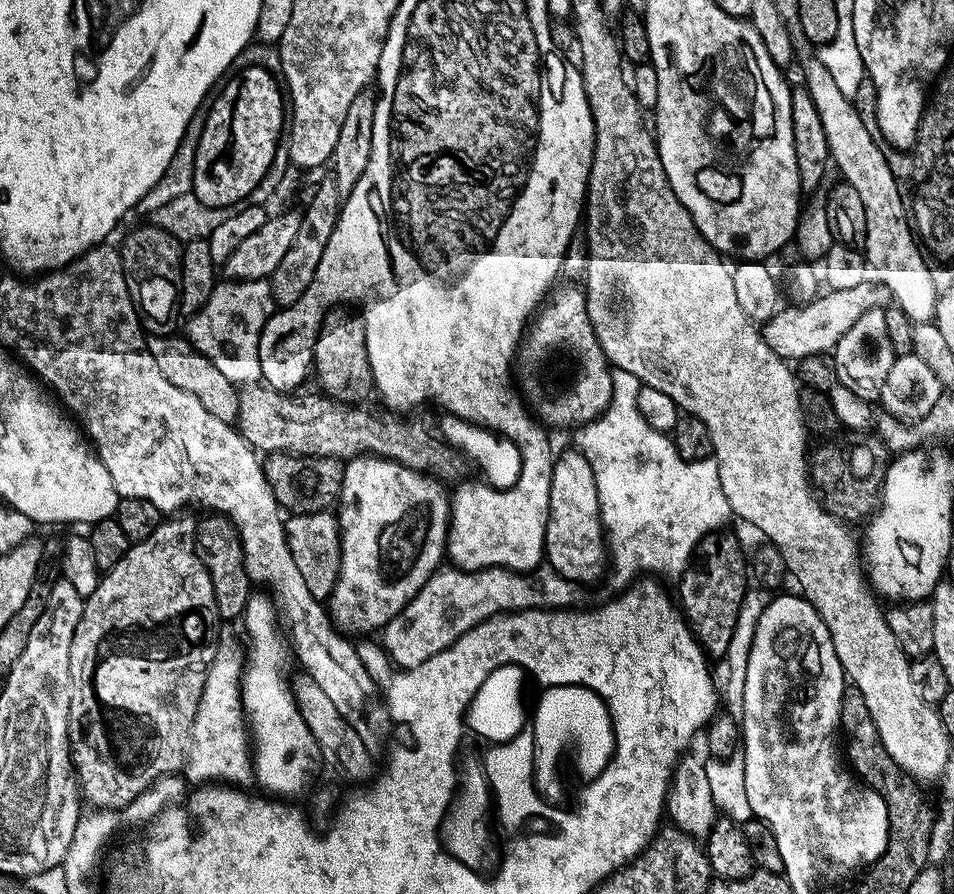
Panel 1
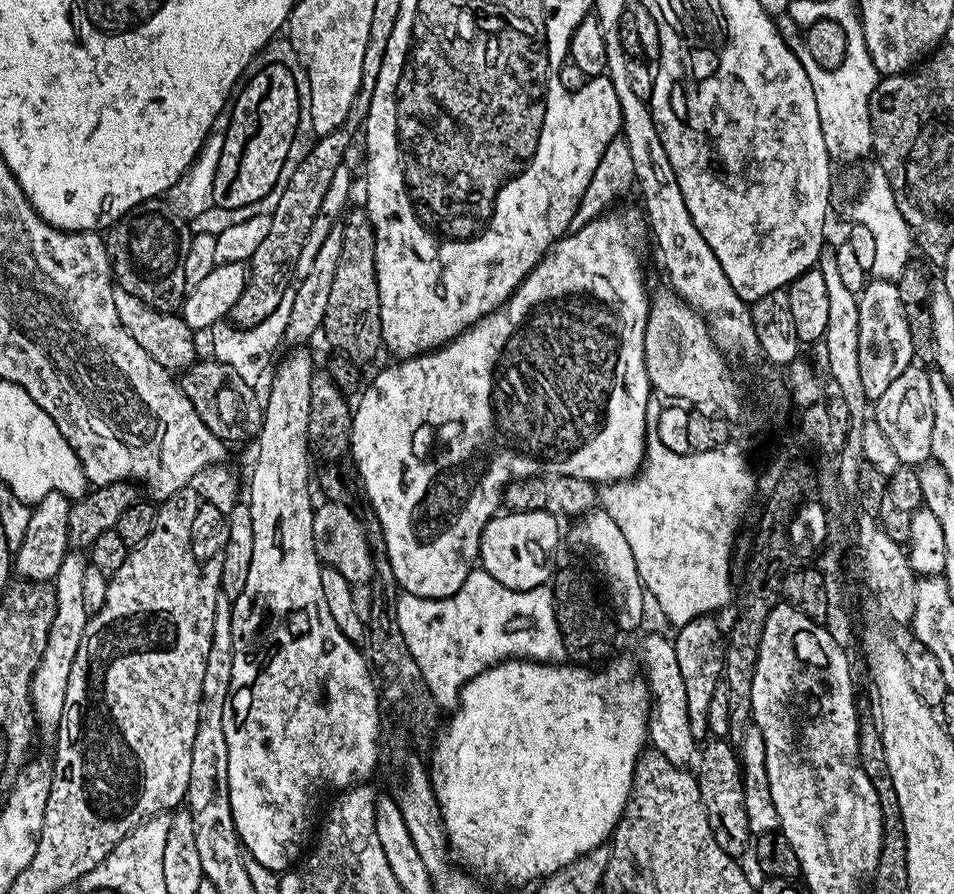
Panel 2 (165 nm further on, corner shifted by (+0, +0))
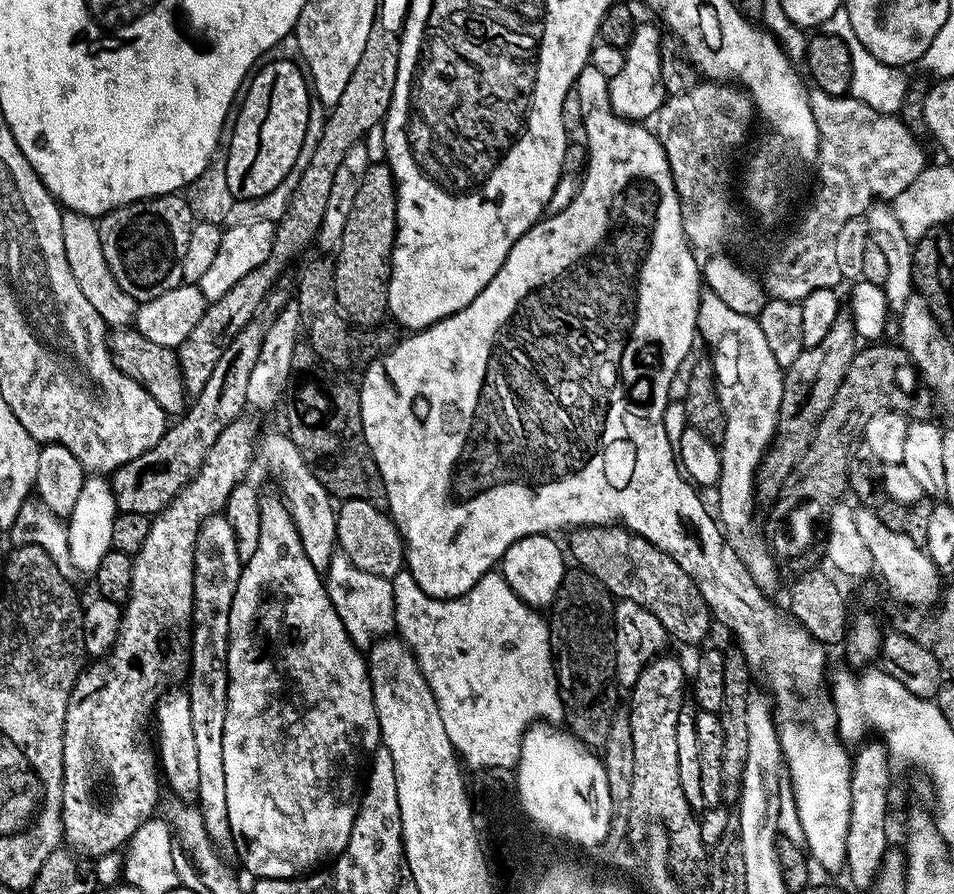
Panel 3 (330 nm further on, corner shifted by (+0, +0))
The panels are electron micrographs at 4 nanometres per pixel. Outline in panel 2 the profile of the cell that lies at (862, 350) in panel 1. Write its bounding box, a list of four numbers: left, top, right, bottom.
[857,279,913,402]

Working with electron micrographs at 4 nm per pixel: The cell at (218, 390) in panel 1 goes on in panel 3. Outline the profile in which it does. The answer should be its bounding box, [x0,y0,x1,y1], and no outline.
[62,211,138,330]

